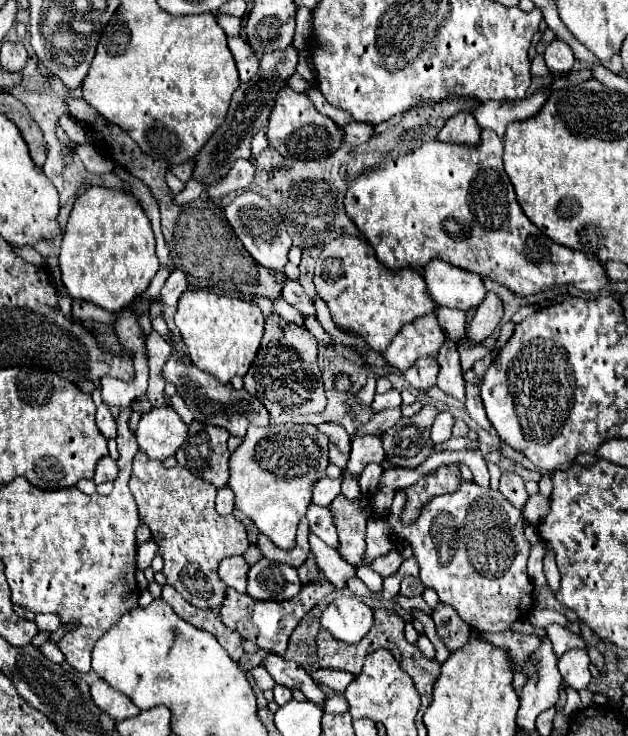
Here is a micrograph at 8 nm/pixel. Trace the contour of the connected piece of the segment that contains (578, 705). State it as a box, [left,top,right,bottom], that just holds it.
[563,687,583,718]

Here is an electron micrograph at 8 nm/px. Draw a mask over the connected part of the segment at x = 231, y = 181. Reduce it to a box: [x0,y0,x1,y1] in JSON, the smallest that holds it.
[208,161,256,201]

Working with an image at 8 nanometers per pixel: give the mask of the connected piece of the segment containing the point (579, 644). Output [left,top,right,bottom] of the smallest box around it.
[546,625,586,657]

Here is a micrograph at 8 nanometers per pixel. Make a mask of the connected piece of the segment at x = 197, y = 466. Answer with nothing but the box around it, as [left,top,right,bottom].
[176,421,230,489]

